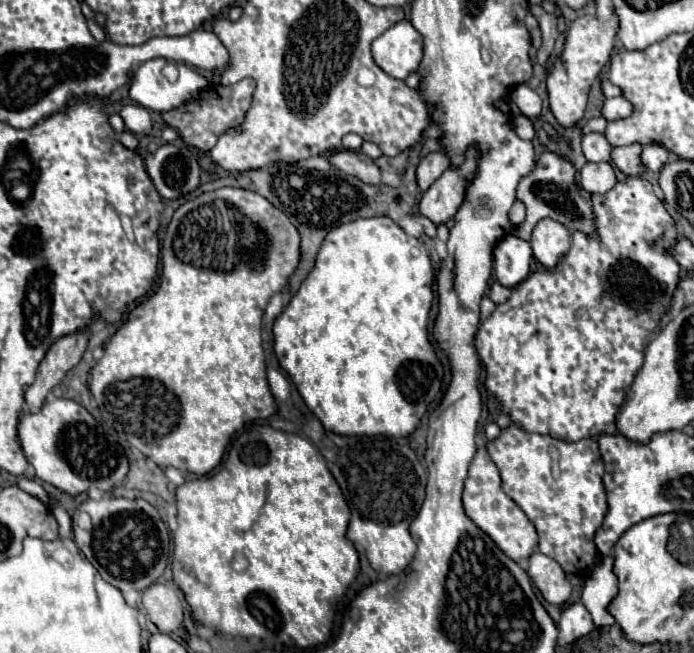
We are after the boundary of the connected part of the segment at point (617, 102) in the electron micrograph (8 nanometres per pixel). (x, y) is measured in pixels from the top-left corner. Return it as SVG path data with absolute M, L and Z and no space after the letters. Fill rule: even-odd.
M614 97L614 99L606 99L604 107L602 107L602 115L606 117L606 121L616 121L616 119L626 119L630 117L634 111L632 103L624 97Z

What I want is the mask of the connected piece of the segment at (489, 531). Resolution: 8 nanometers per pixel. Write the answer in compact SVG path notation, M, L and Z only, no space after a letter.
M478 449L478 453L472 459L468 477L466 477L466 489L462 493L462 503L466 515L516 563L520 559L528 559L536 545L538 545L538 535L534 523L526 517L526 513L502 491L502 481L500 481L500 471L496 463L490 459L486 449Z

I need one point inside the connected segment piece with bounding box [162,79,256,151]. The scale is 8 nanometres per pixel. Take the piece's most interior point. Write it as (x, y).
(200, 123)

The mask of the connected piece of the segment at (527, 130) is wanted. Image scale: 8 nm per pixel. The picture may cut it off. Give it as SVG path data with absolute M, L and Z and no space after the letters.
M518 115L518 117L512 121L512 125L514 125L514 131L518 133L518 137L522 137L522 139L532 139L532 137L536 135L532 121L530 121L528 117L524 117L524 115Z

